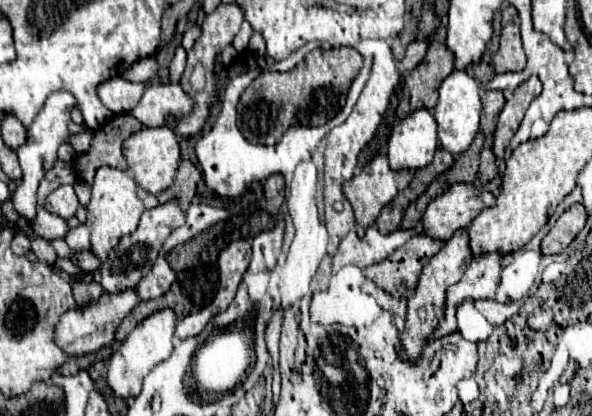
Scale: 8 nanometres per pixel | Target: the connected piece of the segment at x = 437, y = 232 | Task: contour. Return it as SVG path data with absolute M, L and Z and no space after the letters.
M453 184L445 194L437 196L425 210L423 214L423 230L429 238L435 238L437 242L445 244L457 230L465 230L471 220L483 210L483 208L491 208L495 204L495 196L491 192L479 190L473 184Z

